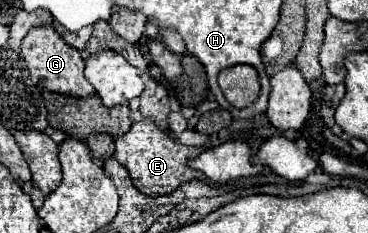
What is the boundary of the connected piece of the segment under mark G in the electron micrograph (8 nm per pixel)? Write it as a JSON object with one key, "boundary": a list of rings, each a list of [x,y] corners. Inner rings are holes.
{"boundary":[[[34,27],[28,31],[28,35],[22,39],[22,55],[30,71],[30,79],[36,87],[62,93],[62,95],[72,95],[72,97],[90,97],[96,93],[96,89],[86,81],[84,77],[84,59],[82,55],[66,45],[60,35],[54,31],[54,27]]]}

